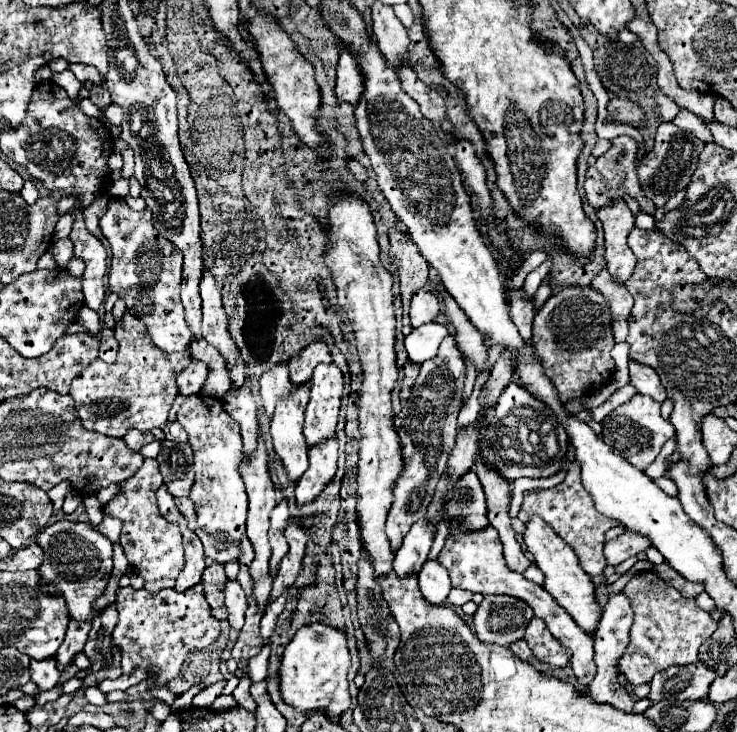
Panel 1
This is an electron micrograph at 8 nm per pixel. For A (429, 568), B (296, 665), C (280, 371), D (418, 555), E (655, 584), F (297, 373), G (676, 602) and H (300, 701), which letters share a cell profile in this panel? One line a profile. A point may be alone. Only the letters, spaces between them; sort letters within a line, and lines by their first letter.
A
B H
C
D
E G
F

